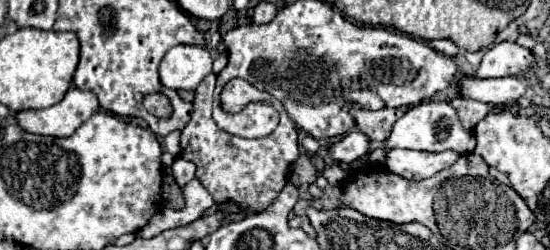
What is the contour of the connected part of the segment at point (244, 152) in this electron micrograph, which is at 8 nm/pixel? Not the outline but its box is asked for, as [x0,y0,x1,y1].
[180,73,298,213]

